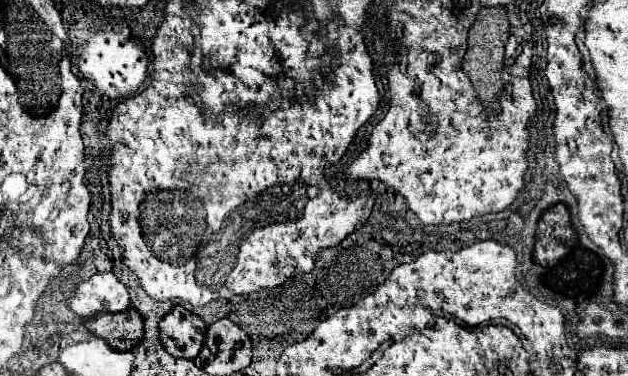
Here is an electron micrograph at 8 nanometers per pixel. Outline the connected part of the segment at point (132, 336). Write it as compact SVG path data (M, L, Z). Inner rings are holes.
M137 309L123 313L101 313L85 321L87 329L105 339L117 351L133 351L143 339L143 317Z

